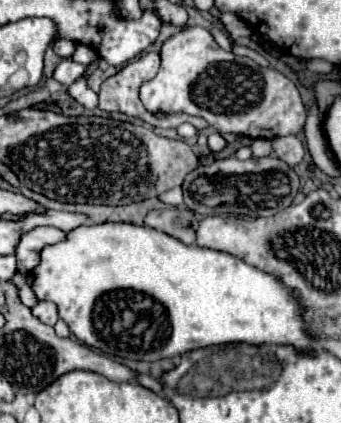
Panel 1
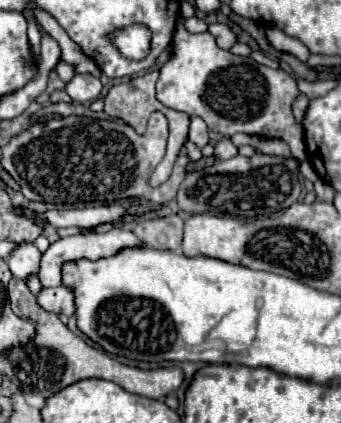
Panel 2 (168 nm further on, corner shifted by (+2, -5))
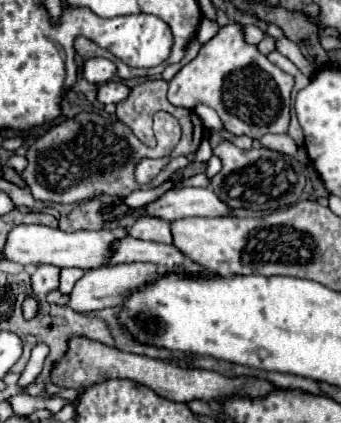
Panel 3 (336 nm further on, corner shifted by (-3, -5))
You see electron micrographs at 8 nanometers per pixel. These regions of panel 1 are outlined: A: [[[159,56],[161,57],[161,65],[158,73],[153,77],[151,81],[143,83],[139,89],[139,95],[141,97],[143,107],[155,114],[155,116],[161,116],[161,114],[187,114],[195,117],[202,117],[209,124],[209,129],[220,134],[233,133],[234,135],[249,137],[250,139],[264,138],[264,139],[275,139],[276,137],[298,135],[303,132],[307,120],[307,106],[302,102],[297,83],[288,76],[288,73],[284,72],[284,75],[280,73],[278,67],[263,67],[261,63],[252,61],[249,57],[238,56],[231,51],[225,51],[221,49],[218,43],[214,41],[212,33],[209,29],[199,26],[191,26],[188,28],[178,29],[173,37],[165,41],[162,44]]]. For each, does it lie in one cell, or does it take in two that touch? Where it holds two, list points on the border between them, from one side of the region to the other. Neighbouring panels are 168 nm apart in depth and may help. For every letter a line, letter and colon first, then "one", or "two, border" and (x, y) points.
A: one

